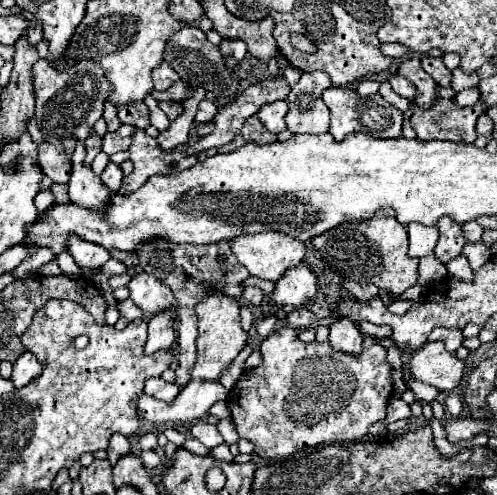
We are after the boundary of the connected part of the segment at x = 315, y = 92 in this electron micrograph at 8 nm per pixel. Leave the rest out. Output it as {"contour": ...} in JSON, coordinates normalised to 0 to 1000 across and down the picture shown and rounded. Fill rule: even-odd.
{"contour":[[[652,143],[608,147],[604,164],[588,176],[575,196],[584,228],[575,253],[588,269],[656,269],[660,265],[660,216],[648,204],[648,184],[668,172],[668,160]]]}

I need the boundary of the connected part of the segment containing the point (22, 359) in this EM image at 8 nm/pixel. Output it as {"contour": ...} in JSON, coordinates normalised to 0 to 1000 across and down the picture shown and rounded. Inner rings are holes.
{"contour":[[[52,709],[36,721],[36,729],[28,733],[28,749],[24,749],[24,774],[32,782],[48,782],[56,778],[64,766],[72,766],[85,754],[85,737],[76,733],[76,725]]]}

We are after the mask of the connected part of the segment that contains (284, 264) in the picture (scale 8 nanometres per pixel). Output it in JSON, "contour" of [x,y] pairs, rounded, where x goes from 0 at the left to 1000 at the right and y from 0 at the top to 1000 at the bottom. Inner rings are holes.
{"contour":[[[535,467],[467,483],[467,511],[511,560],[559,568],[575,543],[596,539],[616,511],[616,495],[575,471]]]}

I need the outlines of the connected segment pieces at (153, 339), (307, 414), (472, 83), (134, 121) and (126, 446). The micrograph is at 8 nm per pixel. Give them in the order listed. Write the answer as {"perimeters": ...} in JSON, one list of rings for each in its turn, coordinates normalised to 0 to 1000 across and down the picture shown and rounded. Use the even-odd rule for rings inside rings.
{"perimeters":[[[[318,632],[314,640],[302,640],[298,648],[298,693],[294,693],[294,717],[306,717],[322,705],[350,697],[350,640],[354,632]]],[[[563,661],[527,689],[523,713],[527,733],[495,745],[455,806],[479,879],[511,895],[519,923],[563,927],[644,895],[720,891],[740,879],[744,859],[777,846],[777,818],[793,794],[789,741],[773,701],[757,685],[732,681],[728,713],[708,721],[704,713],[676,713],[660,693],[608,693],[596,665]]],[[[913,139],[913,160],[909,160],[909,180],[918,188],[926,188],[930,180],[942,180],[942,176],[958,176],[966,168],[966,156],[962,147],[934,147],[934,139]]],[[[286,204],[262,212],[237,212],[237,236],[245,248],[262,248],[278,261],[294,261],[302,253],[302,224]]],[[[225,879],[213,915],[217,915],[217,931],[229,939],[245,919],[262,915],[262,891],[249,879]]]]}

